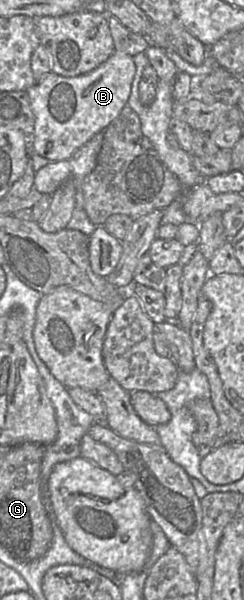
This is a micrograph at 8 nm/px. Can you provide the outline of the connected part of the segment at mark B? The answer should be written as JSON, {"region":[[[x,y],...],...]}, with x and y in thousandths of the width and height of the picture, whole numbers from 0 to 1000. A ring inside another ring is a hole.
{"region":[[[471,83],[430,103],[361,122],[266,128],[209,118],[156,133],[107,152],[143,193],[135,252],[209,270],[283,267],[492,190],[537,157],[553,122],[545,95]]]}

